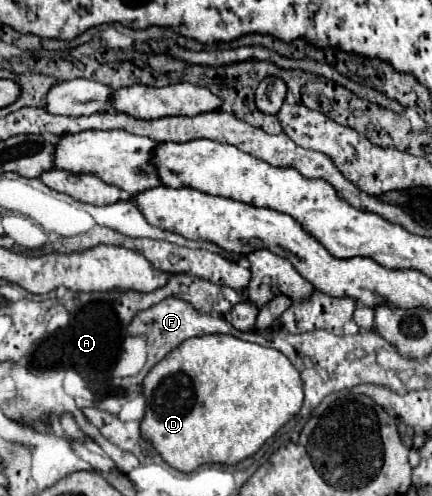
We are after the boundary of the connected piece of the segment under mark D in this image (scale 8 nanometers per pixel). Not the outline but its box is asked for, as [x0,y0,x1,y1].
[140,334,304,472]

